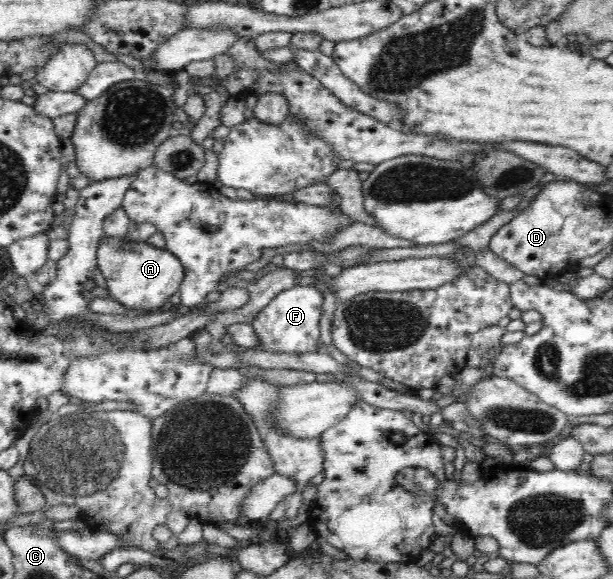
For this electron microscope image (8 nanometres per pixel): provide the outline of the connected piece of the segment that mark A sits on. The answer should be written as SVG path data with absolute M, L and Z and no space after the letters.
M102 236L97 251L101 275L106 279L110 297L133 311L158 311L169 306L168 299L180 289L184 279L184 266L166 248L152 246L148 241L132 241L126 236Z

